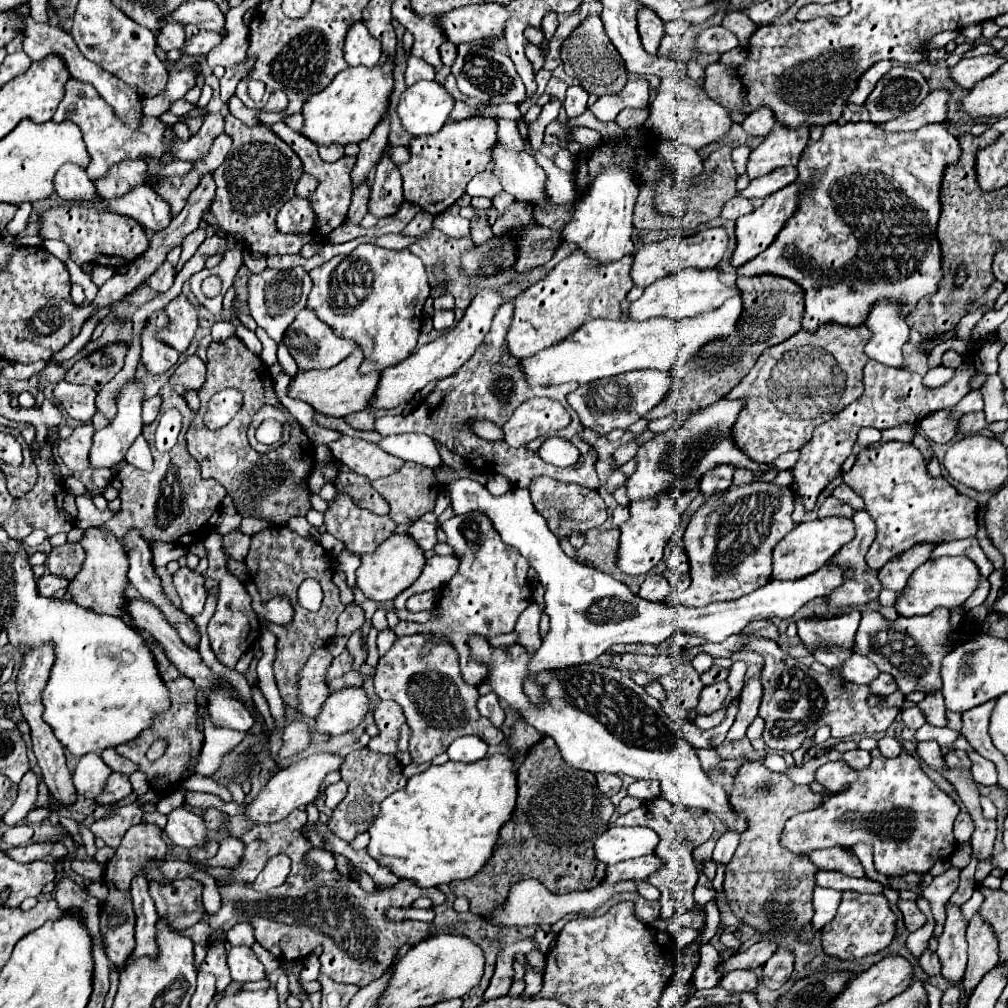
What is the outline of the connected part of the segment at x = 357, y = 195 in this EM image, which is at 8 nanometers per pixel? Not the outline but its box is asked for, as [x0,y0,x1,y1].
[348,178,368,224]

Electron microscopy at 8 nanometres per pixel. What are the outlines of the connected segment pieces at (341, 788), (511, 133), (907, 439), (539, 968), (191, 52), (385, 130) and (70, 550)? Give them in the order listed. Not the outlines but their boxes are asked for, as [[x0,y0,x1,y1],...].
[[324,780,346,810],[496,118,524,150],[868,424,915,448],[526,950,546,974],[180,30,226,56],[352,110,390,184],[48,544,86,582]]

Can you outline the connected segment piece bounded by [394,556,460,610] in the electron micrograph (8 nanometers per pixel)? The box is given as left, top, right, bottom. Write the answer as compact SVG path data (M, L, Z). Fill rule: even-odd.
M432 556L432 558L428 558L424 568L422 568L420 578L410 588L406 588L400 596L396 596L394 608L402 610L405 607L406 600L414 594L444 588L450 582L450 578L456 574L458 564L460 562L454 556Z

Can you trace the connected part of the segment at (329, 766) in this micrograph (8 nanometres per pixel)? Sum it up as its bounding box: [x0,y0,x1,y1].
[244,754,344,824]

